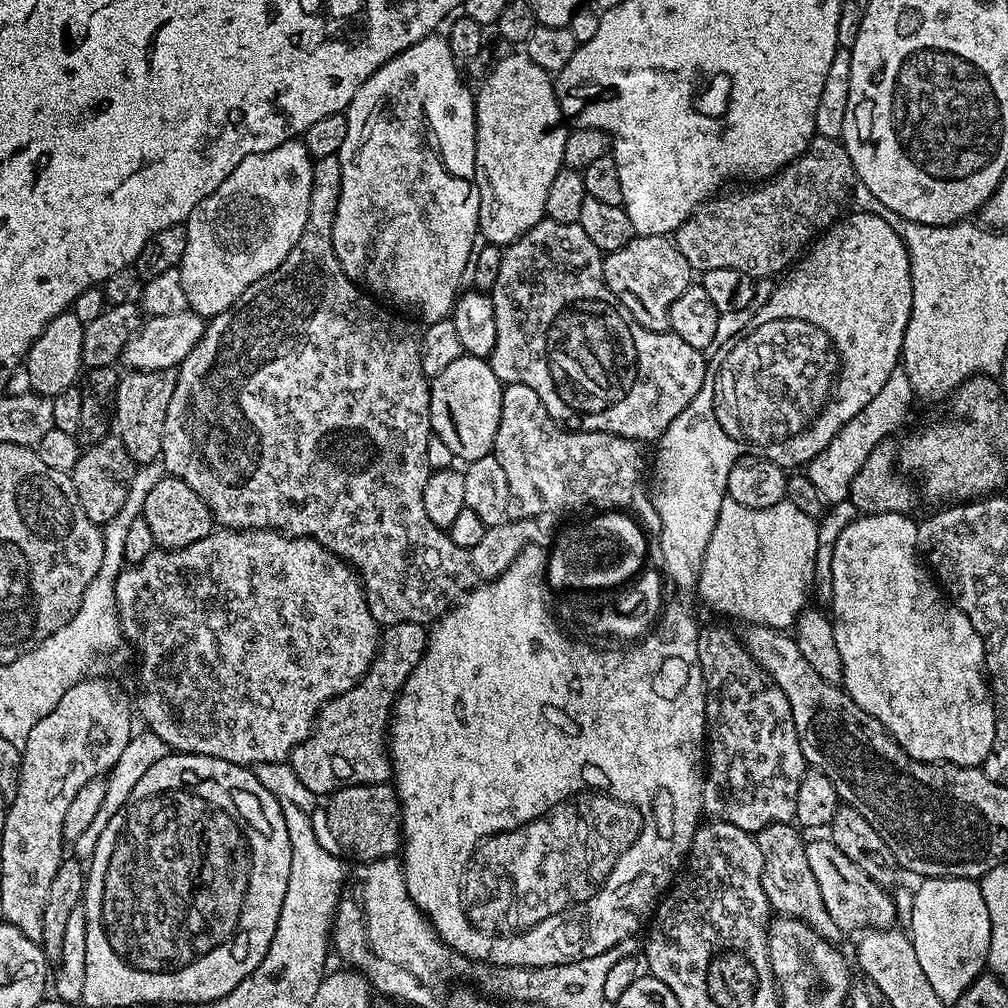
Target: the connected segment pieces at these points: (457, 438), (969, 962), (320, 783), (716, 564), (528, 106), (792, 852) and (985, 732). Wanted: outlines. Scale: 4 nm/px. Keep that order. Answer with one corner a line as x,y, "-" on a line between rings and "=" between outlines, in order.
467,354
459,356
442,374
438,374
430,384
430,418
432,419
432,431
435,436
446,446
450,446
453,457
471,462
489,455
492,452
492,443
498,434
498,422
502,410
502,385
500,379
494,374
491,363
479,356
=
934,877
932,879
921,879
919,881
920,889
916,892
916,897
912,900
912,932
910,931
910,939
914,946
914,951
918,956
919,965
926,974
927,981
930,982
931,989
938,994
938,998
947,1006
955,1006
958,998
962,998
962,994
966,989
974,983
978,977
985,971
988,962
988,951
990,950
990,934
992,927
990,926
990,910
986,910
986,898
982,898
982,890
976,880
959,880
954,877
=
414,622
387,625
368,672
350,690
320,707
312,733
292,751
290,763
298,782
317,797
359,784
383,784
392,776
390,721
406,678
428,650
429,629
=
726,498
718,510
718,520
714,522
695,591
700,592
701,598
710,607
728,616
741,616
748,624
788,630
795,625
796,619
809,603
813,591
814,554
818,554
817,521
802,514
802,510
798,510
798,506
788,499
774,506
766,506
766,510
754,510
742,506
742,502
=
526,54
502,57
493,66
492,73
485,78
480,92
478,88
474,99
476,101
476,185
480,199
480,227
478,232
489,244
507,246
516,241
522,234
526,234
526,230
533,228
538,221
545,219
546,194
550,190
550,182
554,182
554,174
558,174
561,168
565,167
564,151
566,150
566,138
569,129
566,127
564,115
560,113
560,104
556,101
556,86
553,77
546,70
542,70
542,66
538,66
538,62
531,60
=
787,823
771,824
755,833
756,845
758,850
762,850
764,859
760,877
768,907
781,917
801,920
810,925
819,936
835,941
841,935
840,928
834,918
830,918
826,902
822,902
822,890
818,890
818,882
814,879
814,870
810,870
810,862
806,862
805,837
800,837
795,831
800,833
791,823
=
873,512
857,515
838,534
838,542
832,555
832,602
830,619
834,630
834,642
838,642
838,658
842,658
844,678
842,687
858,707
866,710
889,732
894,739
916,760
925,764
957,764
963,768
983,765
985,758
992,753
996,733
996,701
992,695
989,677
984,667
984,643
974,630
970,618
961,608
956,607
942,591
941,585
930,575
922,563
922,553
918,542
918,524
911,515
903,512

